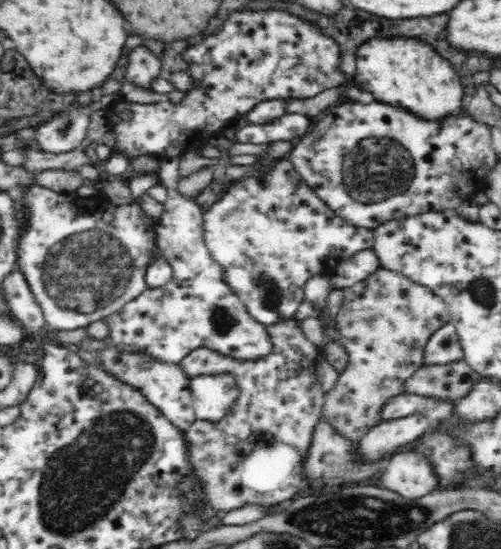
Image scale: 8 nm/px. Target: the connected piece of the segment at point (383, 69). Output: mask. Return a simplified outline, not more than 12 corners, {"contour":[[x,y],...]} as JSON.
{"contour":[[372,39],[356,83],[428,121],[462,116],[463,87],[418,39]]}

